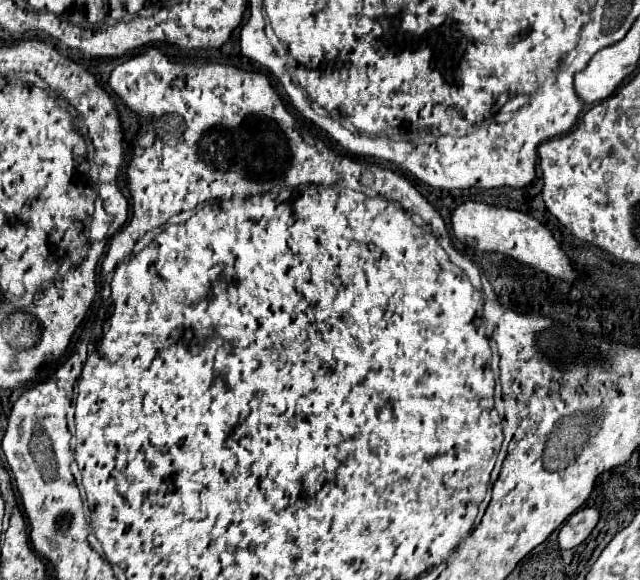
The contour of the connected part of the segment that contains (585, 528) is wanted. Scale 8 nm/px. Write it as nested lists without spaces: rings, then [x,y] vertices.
[[[583,507],[579,511],[575,511],[563,525],[559,531],[559,547],[561,549],[573,549],[577,545],[581,545],[587,535],[593,531],[593,527],[599,521],[599,511],[593,507]]]

